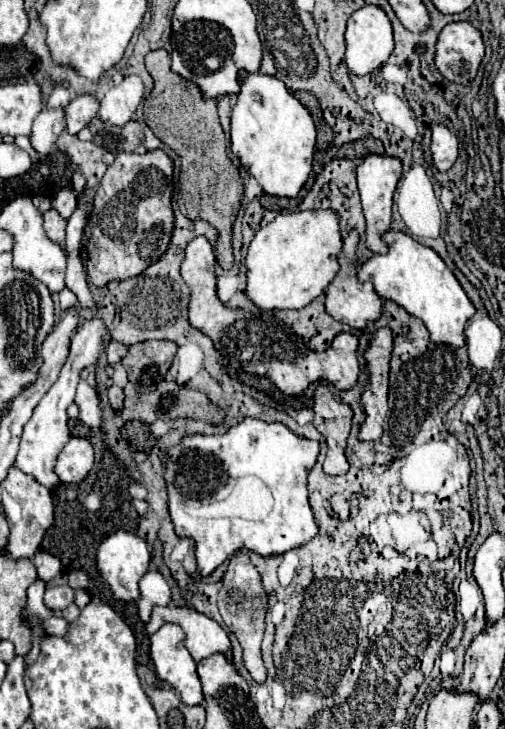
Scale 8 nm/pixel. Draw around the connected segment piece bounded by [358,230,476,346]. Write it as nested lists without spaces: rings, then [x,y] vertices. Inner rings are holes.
[[[388,230],[384,240],[388,244],[388,252],[374,254],[368,262],[364,262],[358,270],[358,278],[362,282],[372,282],[384,300],[392,300],[406,308],[412,316],[420,318],[426,324],[432,342],[464,346],[464,328],[466,322],[474,316],[476,308],[456,276],[448,270],[446,262],[432,248],[412,240],[406,232]]]

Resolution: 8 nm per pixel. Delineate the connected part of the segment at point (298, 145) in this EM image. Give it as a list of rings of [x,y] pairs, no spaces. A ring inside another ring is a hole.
[[[240,70],[240,92],[232,108],[232,132],[230,134],[232,134],[232,152],[240,158],[242,166],[250,172],[250,176],[254,176],[260,182],[266,194],[294,198],[302,190],[312,170],[316,126],[306,106],[284,86],[284,82],[280,82],[280,78],[262,74],[262,72],[248,74],[246,70]]]

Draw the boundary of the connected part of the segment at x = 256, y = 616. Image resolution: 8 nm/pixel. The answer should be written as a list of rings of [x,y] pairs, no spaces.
[[[238,552],[228,564],[228,570],[222,578],[222,588],[218,594],[218,608],[220,608],[220,614],[224,618],[224,624],[228,626],[228,630],[232,630],[236,634],[236,638],[240,640],[240,644],[244,648],[244,662],[246,662],[248,672],[254,678],[254,682],[258,682],[258,684],[266,682],[268,672],[266,672],[266,666],[262,660],[260,644],[262,644],[262,636],[264,636],[264,628],[266,628],[268,592],[264,590],[260,572],[250,562],[246,552]]]

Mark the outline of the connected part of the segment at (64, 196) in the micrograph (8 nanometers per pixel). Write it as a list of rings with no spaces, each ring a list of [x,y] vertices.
[[[62,188],[52,198],[52,208],[56,208],[60,212],[60,216],[64,216],[64,218],[70,218],[74,206],[76,206],[76,194],[72,188]]]

